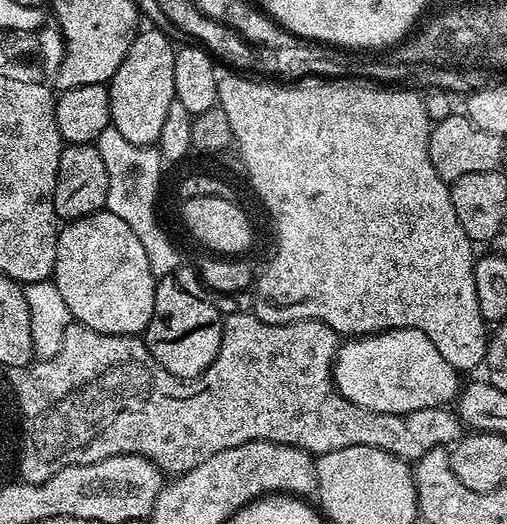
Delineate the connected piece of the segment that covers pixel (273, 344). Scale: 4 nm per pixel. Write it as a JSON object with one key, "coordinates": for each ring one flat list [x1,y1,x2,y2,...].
{"coordinates":[[236,312,232,316,223,317,220,353,214,358,212,365,200,376,183,380,170,374,152,357,150,350,139,335,115,336,99,332,85,324,70,323,66,326,66,334,62,337,62,346,58,349,58,354,54,354,54,358,49,360,36,360,28,368,31,375,28,380,24,380,24,392,20,392,20,399,24,402,25,408,24,417,27,417,26,447,23,451,24,475,28,480,39,480,42,483,49,480,54,474,58,474,58,470,63,468,102,462,106,458,115,456,145,456,147,460,154,462,161,472,179,474,194,470,194,466,198,466,198,462,206,462,206,458,211,458,213,454,218,454,222,450,230,450,230,446,242,446,242,442,254,442,255,440,289,444,309,454,333,452,346,446,374,446,378,450,386,450,403,460,415,462,422,458,422,454,435,448,451,446,460,439,462,435,460,417,451,407,414,410,405,416,395,416,366,410,362,406,354,406,354,402,342,398,342,394,336,389,336,383,332,380,332,363,336,360,336,353,341,343,342,340,338,333,321,320,295,320,292,324,267,324,252,312]]}

